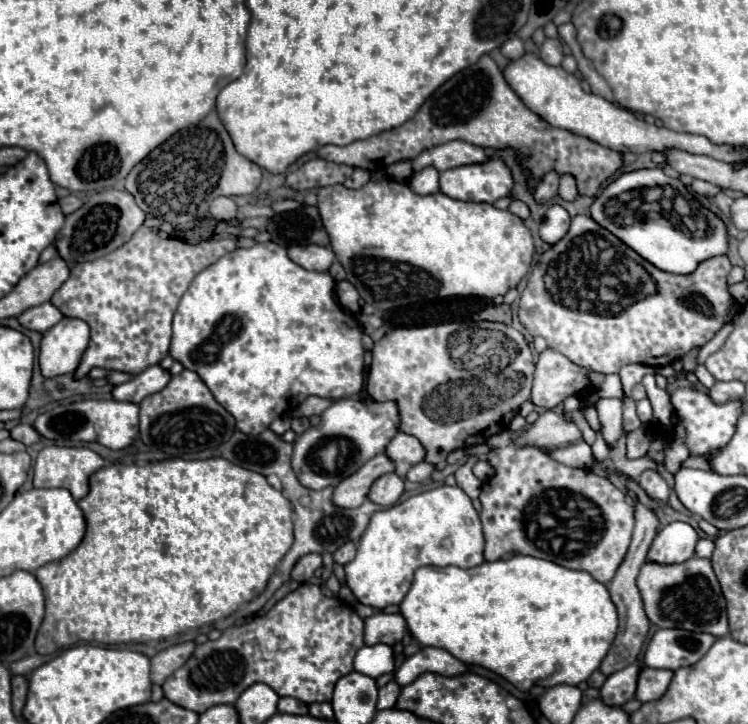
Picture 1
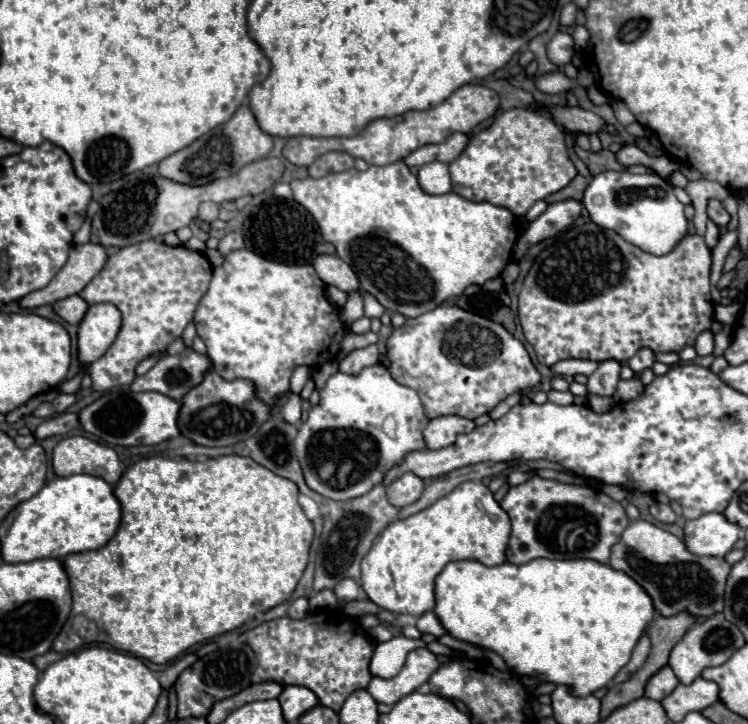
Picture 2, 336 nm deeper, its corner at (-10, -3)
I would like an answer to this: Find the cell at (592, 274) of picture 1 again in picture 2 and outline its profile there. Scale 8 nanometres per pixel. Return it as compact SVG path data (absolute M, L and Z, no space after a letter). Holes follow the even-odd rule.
M594 222L570 226L552 238L552 242L536 256L522 282L518 318L524 338L530 342L538 362L544 366L554 366L568 358L596 362L616 358L628 362L640 346L648 346L656 354L680 352L684 346L694 346L696 336L712 326L714 304L710 300L710 266L712 252L698 234L688 234L672 252L654 256L626 242L614 230L606 230Z

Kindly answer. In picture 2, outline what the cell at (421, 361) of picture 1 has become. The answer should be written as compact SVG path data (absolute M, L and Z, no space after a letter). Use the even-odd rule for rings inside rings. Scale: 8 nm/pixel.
M450 304L436 306L434 310L424 312L416 318L406 318L404 326L394 328L386 346L392 378L418 392L428 418L456 414L474 420L482 414L488 414L506 396L518 390L536 388L540 382L540 374L534 368L524 344L516 340L502 324Z

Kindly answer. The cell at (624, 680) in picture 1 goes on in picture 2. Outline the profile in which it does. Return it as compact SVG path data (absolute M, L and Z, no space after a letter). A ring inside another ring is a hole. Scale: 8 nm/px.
M664 666L658 674L654 674L648 680L648 686L646 686L646 694L644 696L652 698L652 700L664 700L678 684L680 684L680 680L674 676L672 668L670 666Z

